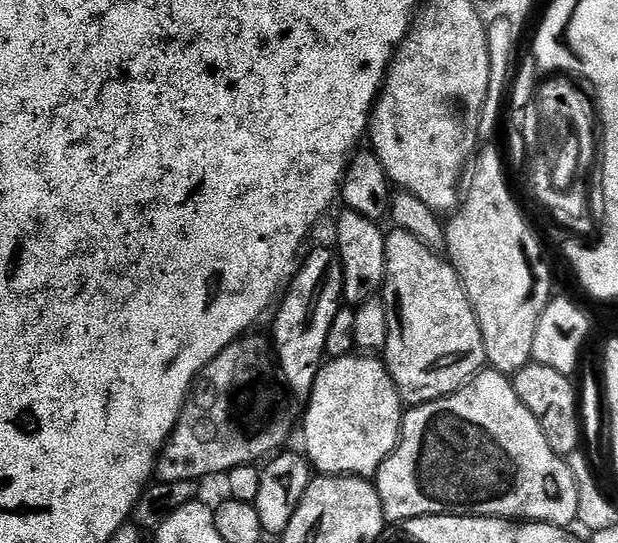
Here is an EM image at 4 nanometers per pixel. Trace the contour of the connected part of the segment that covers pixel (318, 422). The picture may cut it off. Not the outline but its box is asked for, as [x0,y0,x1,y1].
[304,354,402,478]

